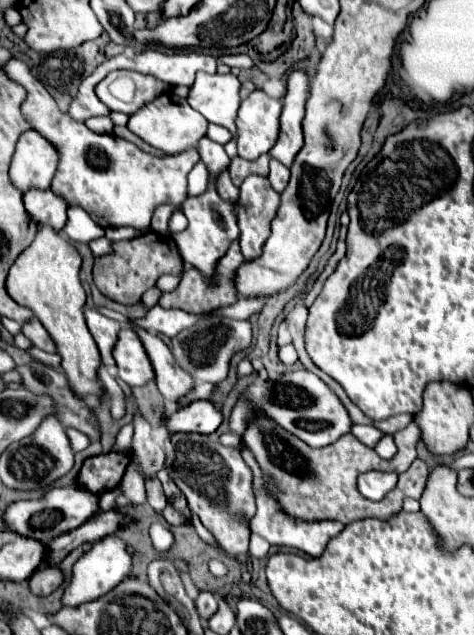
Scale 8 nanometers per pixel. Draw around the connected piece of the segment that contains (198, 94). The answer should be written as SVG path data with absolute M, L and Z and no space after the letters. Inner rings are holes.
M197 75L189 97L189 105L199 111L209 123L221 125L231 131L233 139L225 145L225 151L229 159L237 157L237 127L235 127L235 117L237 117L237 107L241 103L239 97L239 79L235 75Z

